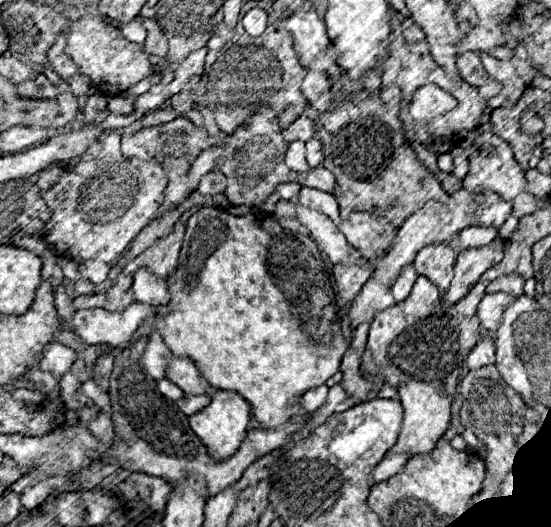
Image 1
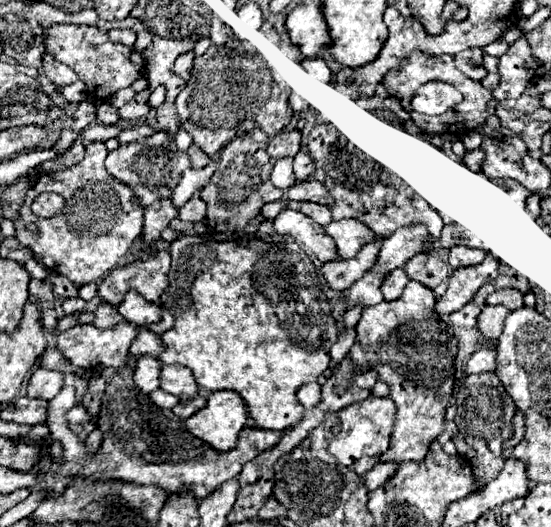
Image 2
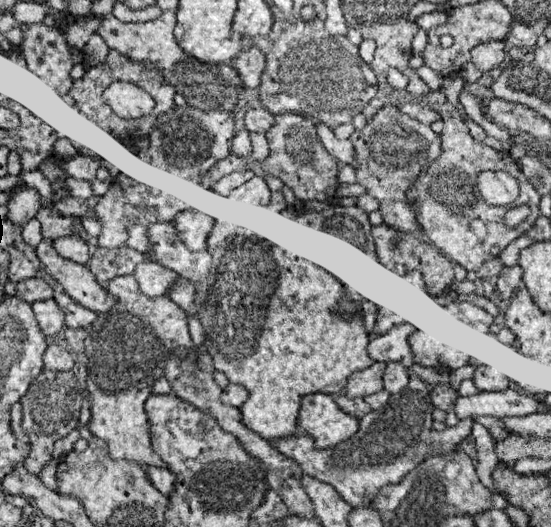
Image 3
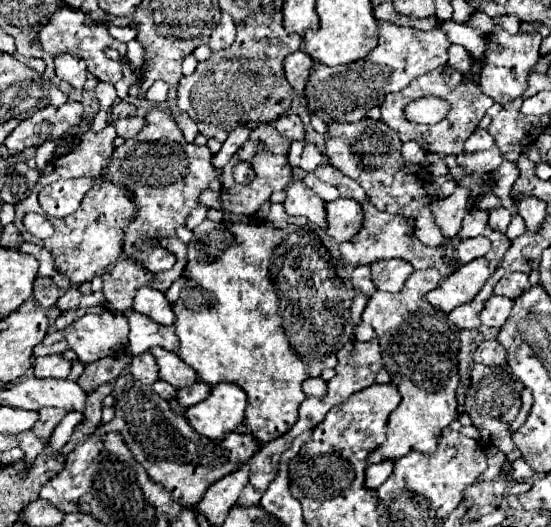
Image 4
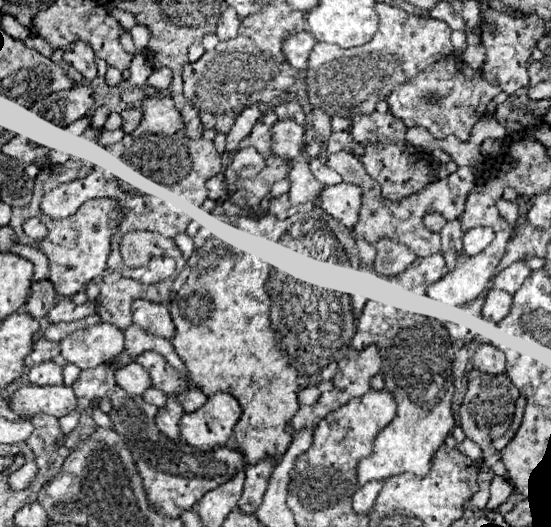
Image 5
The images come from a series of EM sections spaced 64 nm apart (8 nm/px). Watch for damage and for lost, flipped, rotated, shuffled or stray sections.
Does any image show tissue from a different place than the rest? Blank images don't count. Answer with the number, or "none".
none

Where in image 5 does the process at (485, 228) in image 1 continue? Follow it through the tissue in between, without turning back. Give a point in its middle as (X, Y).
(475, 241)

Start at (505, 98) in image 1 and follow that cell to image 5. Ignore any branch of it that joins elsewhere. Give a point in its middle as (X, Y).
(510, 40)

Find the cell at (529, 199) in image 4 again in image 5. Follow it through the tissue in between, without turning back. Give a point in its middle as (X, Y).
(542, 208)

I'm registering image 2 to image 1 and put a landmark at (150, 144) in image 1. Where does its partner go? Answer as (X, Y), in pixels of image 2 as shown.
(133, 160)

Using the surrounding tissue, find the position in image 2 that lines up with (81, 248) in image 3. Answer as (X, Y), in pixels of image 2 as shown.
(453, 257)

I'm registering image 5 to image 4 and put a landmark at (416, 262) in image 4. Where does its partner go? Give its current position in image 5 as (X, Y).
(421, 251)

